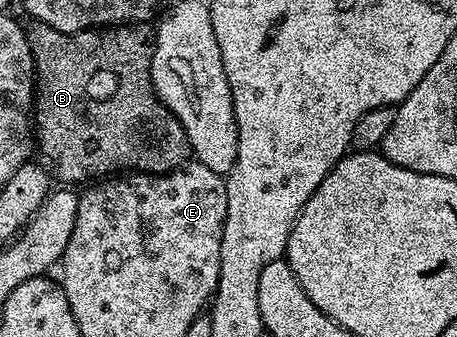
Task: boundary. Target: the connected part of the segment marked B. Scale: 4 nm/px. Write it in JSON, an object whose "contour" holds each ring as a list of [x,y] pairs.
{"contour":[[[31,20],[25,26],[26,38],[28,39],[28,43],[30,44],[30,50],[32,51],[32,55],[34,56],[34,79],[36,82],[36,88],[34,90],[34,103],[32,106],[32,125],[36,130],[36,145],[38,145],[42,149],[47,149],[50,152],[50,157],[54,160],[54,169],[53,172],[56,174],[58,172],[59,182],[62,183],[74,183],[70,181],[86,181],[89,182],[91,179],[102,179],[107,175],[114,175],[114,165],[119,165],[123,171],[137,171],[140,173],[168,173],[171,169],[177,169],[180,166],[184,165],[187,159],[191,156],[190,152],[190,141],[186,138],[186,132],[184,131],[184,127],[181,123],[178,122],[178,118],[174,116],[173,113],[170,112],[169,109],[166,108],[165,105],[162,104],[158,99],[157,93],[154,91],[154,85],[150,81],[150,60],[152,59],[152,55],[154,54],[154,47],[152,44],[152,29],[149,24],[146,23],[123,23],[121,25],[112,25],[109,27],[95,27],[93,29],[81,29],[80,35],[76,35],[74,33],[65,33],[64,31],[56,31],[56,27],[48,27],[48,23],[44,23],[43,21],[35,21]]]}

